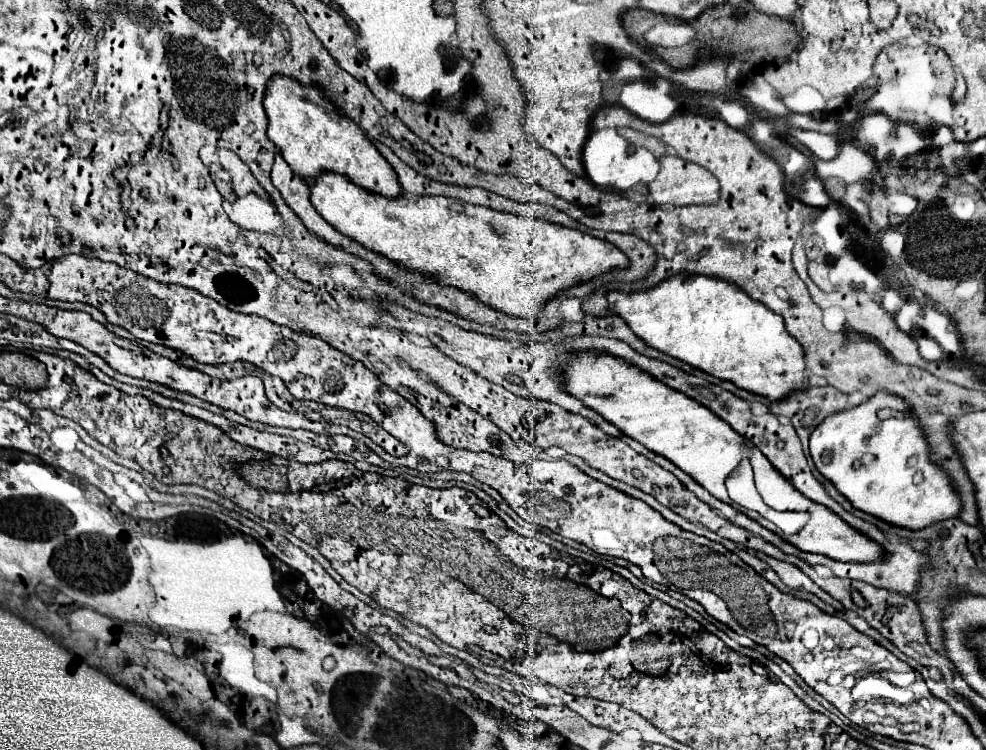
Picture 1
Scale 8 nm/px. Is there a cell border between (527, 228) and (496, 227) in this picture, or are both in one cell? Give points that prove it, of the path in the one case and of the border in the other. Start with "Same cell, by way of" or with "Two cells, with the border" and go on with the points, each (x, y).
Same cell, by way of (512, 224)

